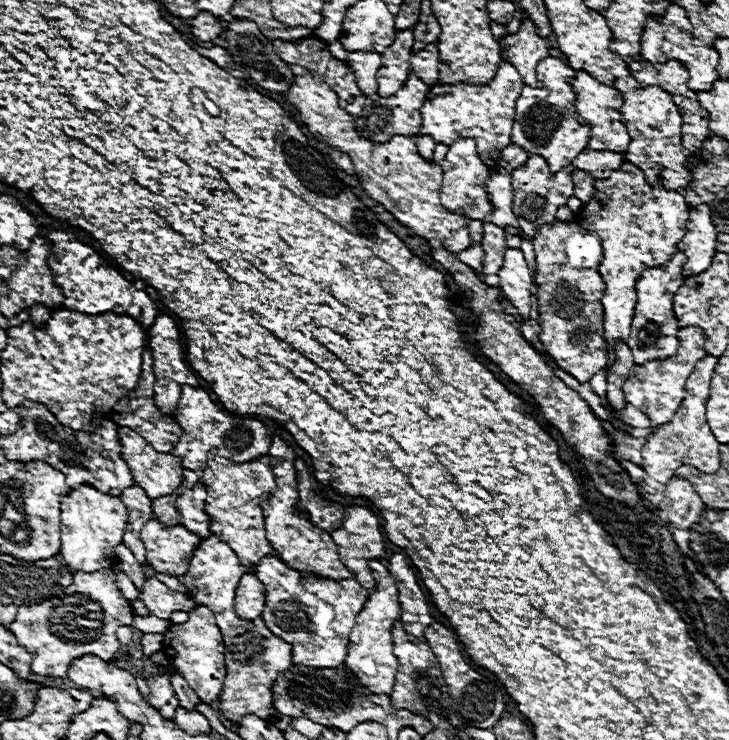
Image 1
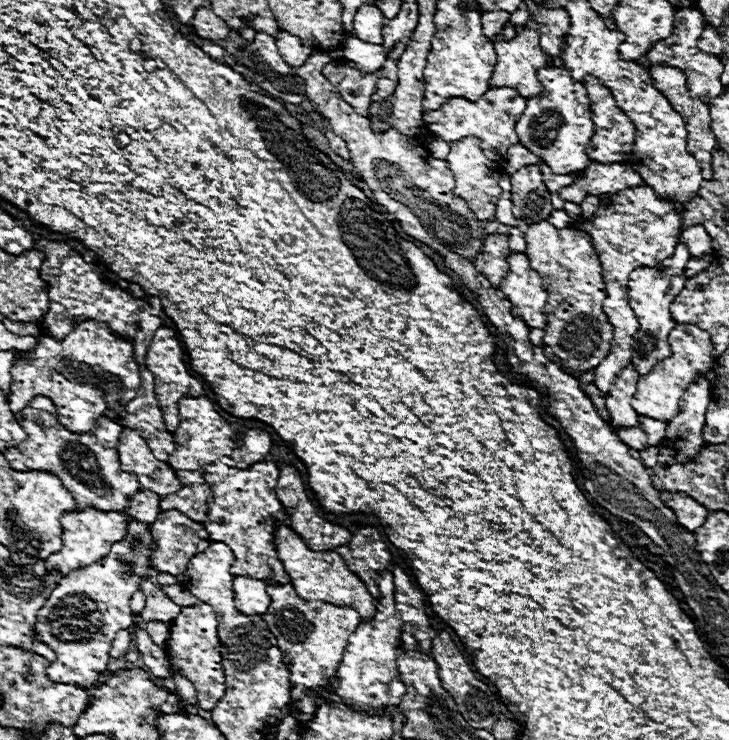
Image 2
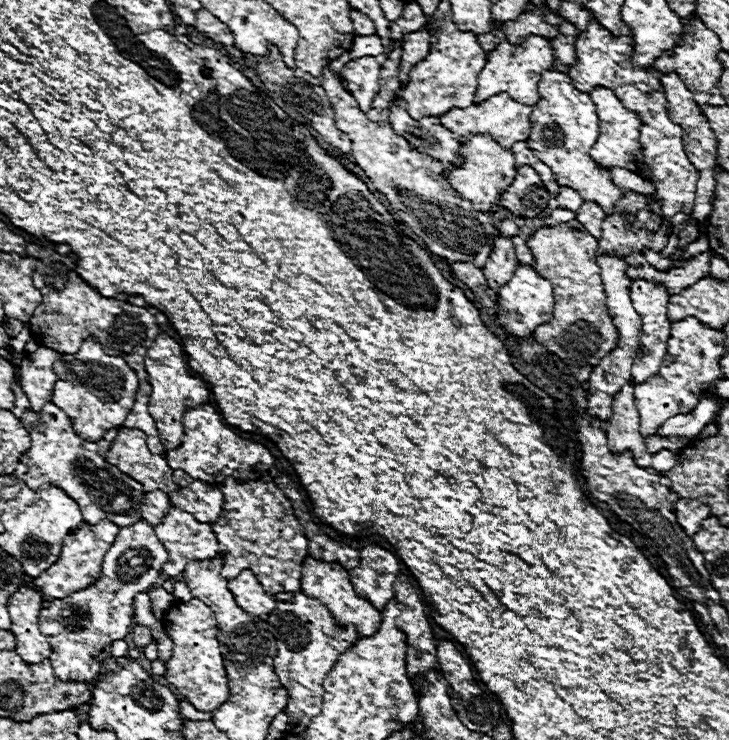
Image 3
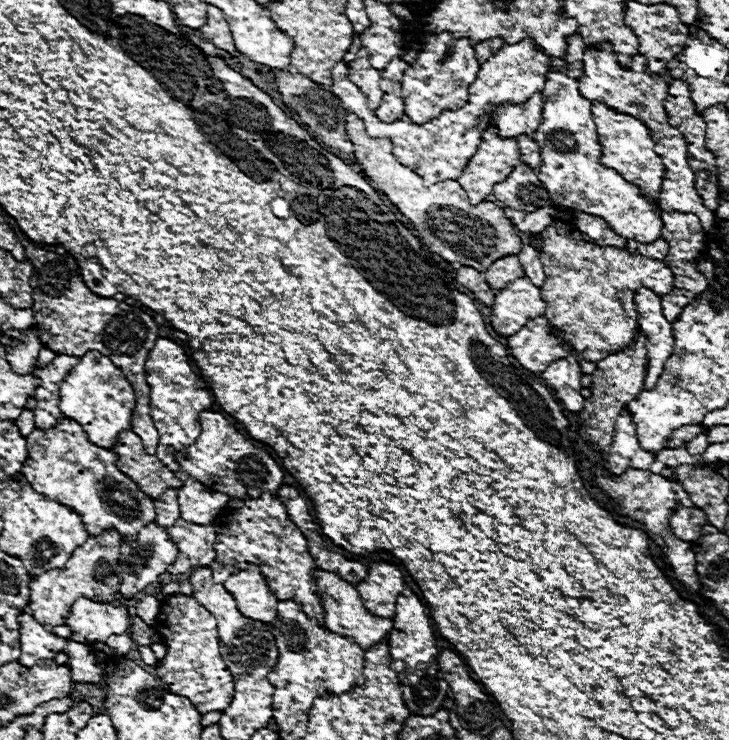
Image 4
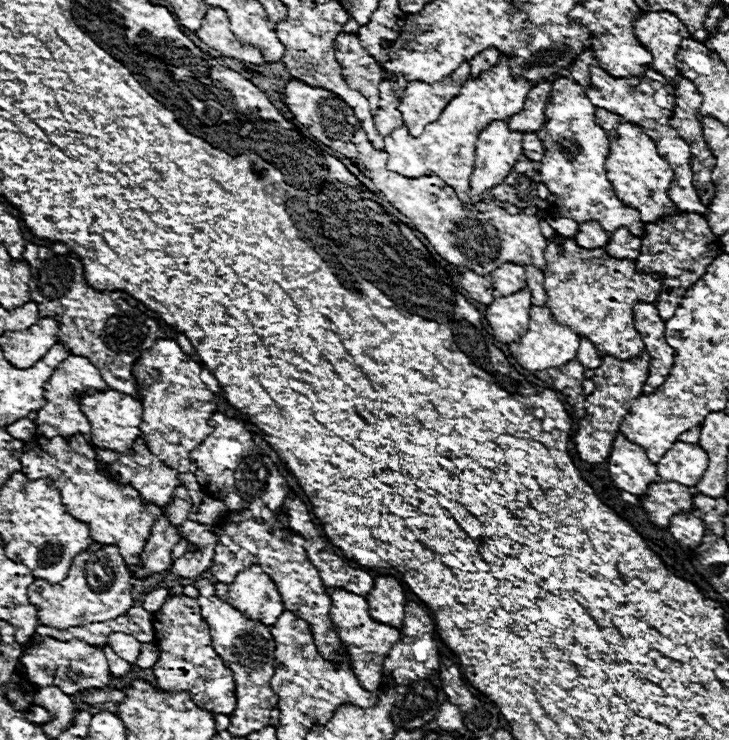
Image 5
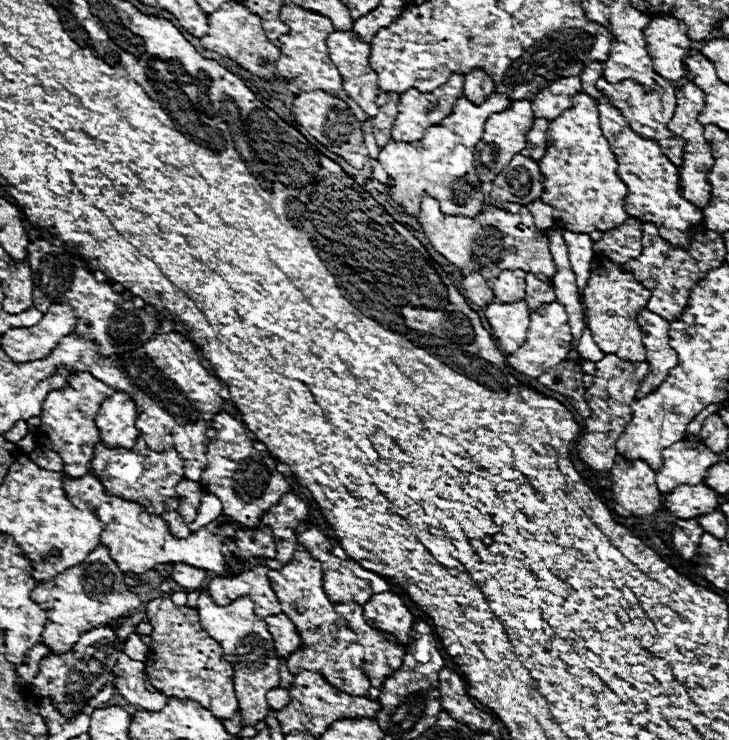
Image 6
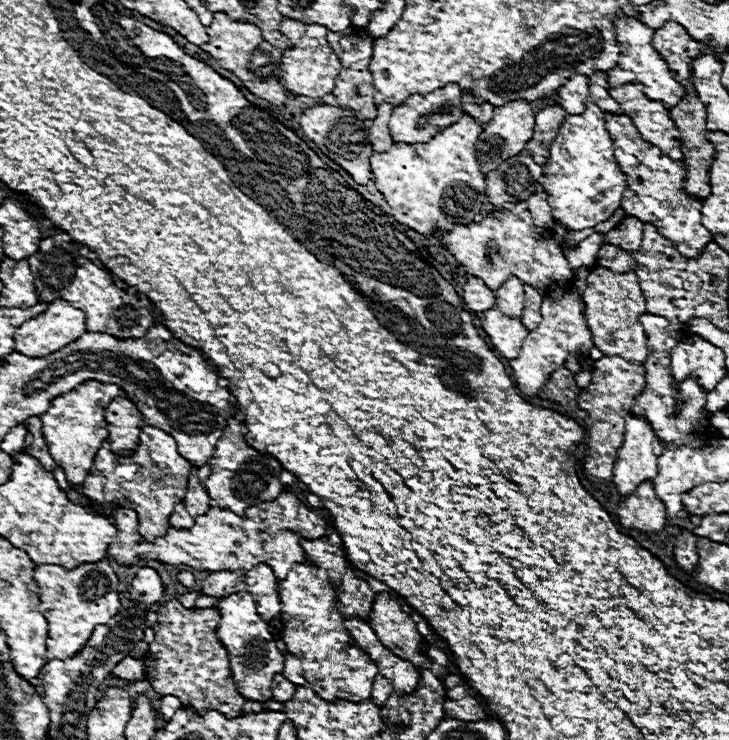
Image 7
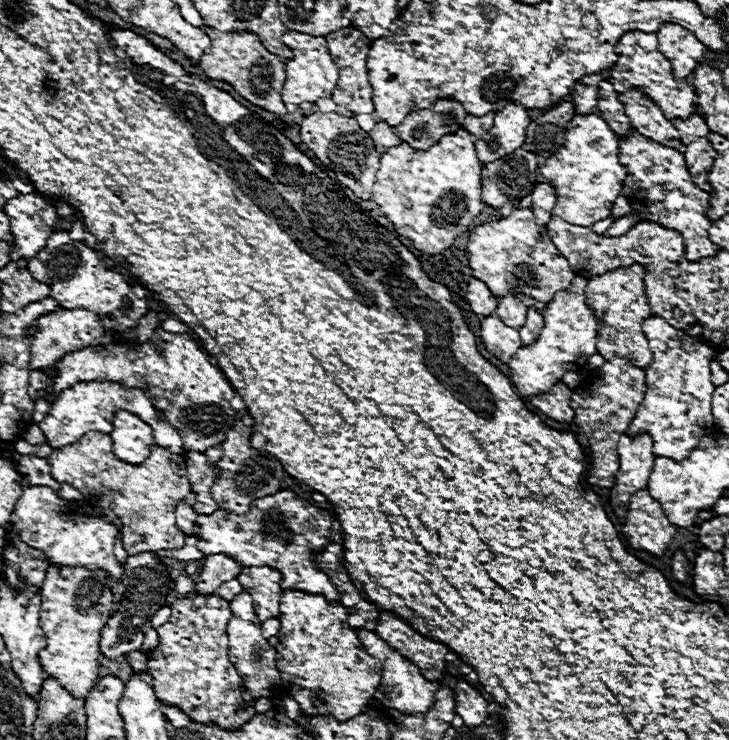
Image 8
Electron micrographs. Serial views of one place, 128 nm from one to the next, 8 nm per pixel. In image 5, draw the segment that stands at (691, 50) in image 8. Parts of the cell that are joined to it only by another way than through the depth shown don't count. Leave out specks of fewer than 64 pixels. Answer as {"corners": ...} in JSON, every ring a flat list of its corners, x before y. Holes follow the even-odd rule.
{"corners":[[660,10,660,12,642,12,640,18,634,20,634,30,636,38,640,44,652,54,652,68,662,74,664,78,672,80,680,74,678,70,678,62,676,62,676,52,680,50,680,44,684,38,690,38,690,32,686,30,686,26,678,20,676,14,668,12,668,10]]}

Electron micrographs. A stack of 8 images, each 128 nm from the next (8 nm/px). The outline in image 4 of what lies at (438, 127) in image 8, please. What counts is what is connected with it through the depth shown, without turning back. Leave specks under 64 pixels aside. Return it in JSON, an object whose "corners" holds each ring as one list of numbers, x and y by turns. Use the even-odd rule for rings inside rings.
{"corners":[[450,32,432,34,424,46,424,54,420,54,406,70,402,78,402,102,404,102,404,114,412,122,424,122,428,118,436,118,444,110,458,110,468,102,468,88,476,80,476,74,480,70,480,62,476,58,474,46,468,38,454,38]]}

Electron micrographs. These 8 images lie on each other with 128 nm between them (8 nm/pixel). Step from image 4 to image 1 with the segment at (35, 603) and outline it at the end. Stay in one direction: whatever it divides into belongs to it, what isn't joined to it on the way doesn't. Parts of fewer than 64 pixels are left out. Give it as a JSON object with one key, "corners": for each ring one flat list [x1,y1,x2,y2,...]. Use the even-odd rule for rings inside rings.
{"corners":[[82,484,62,496,62,548,60,554,72,570,96,572,108,568,114,562,114,548,122,542,128,510,120,496,108,496,98,492,90,484]]}

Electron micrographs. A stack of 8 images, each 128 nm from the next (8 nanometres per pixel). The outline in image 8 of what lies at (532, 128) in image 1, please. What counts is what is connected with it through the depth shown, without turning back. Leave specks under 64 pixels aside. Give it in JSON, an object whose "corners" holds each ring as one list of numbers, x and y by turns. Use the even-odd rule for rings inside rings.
{"corners":[[576,114,566,130,560,150,540,166,544,180,556,190,554,216,564,218,574,226,592,226,610,216,614,200,620,196,626,168,618,162,618,136,610,130,608,122,598,114]]}

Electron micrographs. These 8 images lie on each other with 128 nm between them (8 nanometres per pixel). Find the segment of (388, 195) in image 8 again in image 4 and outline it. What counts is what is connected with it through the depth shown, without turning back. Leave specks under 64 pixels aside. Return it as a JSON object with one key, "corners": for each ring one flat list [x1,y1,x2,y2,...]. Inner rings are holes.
{"corners":[[524,40,518,44,504,44,492,58,488,58,488,62,480,66,480,74,476,76,476,82,472,82,470,86,467,104,458,110,446,110,438,118,432,118,424,124,410,122,406,114,390,124,378,120,376,114,368,108,364,94,356,86,344,86,344,82,348,80,346,62,338,62,334,66,332,92,340,98,346,110,356,110,356,116,360,116,360,120,364,122,368,136,392,138,392,144,396,146,394,150,396,160,408,166,410,170,414,170,416,174,420,174,426,184,434,184,442,180,456,180,462,174,472,154,476,154,480,134,482,130,486,130,484,122,488,122,488,114,494,104,498,102,524,104,534,92,542,92,548,72,550,72,550,58,532,40]]}

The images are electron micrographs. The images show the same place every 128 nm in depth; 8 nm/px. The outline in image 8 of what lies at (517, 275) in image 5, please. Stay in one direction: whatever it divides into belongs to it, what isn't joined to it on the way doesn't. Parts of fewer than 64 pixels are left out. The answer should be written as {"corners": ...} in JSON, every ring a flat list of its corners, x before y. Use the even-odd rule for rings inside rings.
{"corners":[[502,296,500,306,496,308,496,316,508,326,522,328,524,320,526,320,526,306,516,296]]}

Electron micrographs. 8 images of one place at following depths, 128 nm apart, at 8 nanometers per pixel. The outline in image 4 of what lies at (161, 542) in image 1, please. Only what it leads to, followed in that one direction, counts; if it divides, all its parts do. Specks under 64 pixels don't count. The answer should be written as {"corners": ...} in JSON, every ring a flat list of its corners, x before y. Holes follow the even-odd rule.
{"corners":[[178,518,174,526,168,528,168,536,176,544,178,556,176,562,168,566,166,572,184,574,196,566,210,566,214,562,216,558,214,526,200,526]]}

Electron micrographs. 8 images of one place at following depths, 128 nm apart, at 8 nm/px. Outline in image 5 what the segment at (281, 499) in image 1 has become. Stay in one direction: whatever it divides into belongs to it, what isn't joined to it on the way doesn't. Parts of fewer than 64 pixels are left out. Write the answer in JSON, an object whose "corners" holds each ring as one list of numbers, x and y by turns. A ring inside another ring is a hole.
{"corners":[[332,590,332,610,330,618,336,626,338,636,346,642,350,654,352,654,352,668,354,674,360,678,360,684,366,690,376,690,380,686,380,670,382,670,382,660,384,656,392,650,392,646,400,640,400,630,394,626,386,626,382,622,376,622,368,616,368,602,362,596,356,596,346,590]]}

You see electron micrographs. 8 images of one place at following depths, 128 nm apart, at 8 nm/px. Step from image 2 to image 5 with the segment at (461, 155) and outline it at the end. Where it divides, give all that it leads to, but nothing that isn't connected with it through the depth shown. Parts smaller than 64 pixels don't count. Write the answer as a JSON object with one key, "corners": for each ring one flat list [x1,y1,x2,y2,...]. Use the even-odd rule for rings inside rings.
{"corners":[[496,120,490,122,476,140,476,154,474,154,474,170,470,176,470,196,480,196,486,190,490,190,492,186,500,184,508,172,512,170,512,166,522,158,522,136,520,132,510,132,506,126,506,120]]}

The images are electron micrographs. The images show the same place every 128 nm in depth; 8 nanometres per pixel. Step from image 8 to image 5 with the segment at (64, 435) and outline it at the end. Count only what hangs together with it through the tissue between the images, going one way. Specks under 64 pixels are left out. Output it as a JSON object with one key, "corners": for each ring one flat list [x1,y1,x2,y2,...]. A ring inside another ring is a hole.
{"corners":[[68,356,64,362,60,362,60,366,54,370,52,378,48,378,48,382,44,384,44,398,46,404,38,410,38,418,34,420,36,432,44,438,54,438,56,434,74,434,76,430,80,430,84,434,84,438,88,438,90,442,90,434,88,434,88,420,84,418,84,412,80,410,80,404,76,402,76,394,84,394,84,390,104,390,104,380,100,378,98,370,84,360,82,356]]}

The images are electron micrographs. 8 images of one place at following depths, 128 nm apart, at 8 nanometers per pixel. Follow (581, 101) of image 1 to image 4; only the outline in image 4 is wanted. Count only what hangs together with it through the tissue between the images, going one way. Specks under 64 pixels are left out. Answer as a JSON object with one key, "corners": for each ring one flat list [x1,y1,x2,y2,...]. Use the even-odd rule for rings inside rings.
{"corners":[[594,102,592,114,594,114,594,122,598,128,600,146,602,146,600,164,616,170,624,180,640,186,640,190,644,190,644,194,648,194,648,198,656,202,660,184,662,184,662,176,664,176,664,164,660,162,660,156,654,152,654,142,648,134,648,128,638,118,616,112,608,108,604,102]]}

